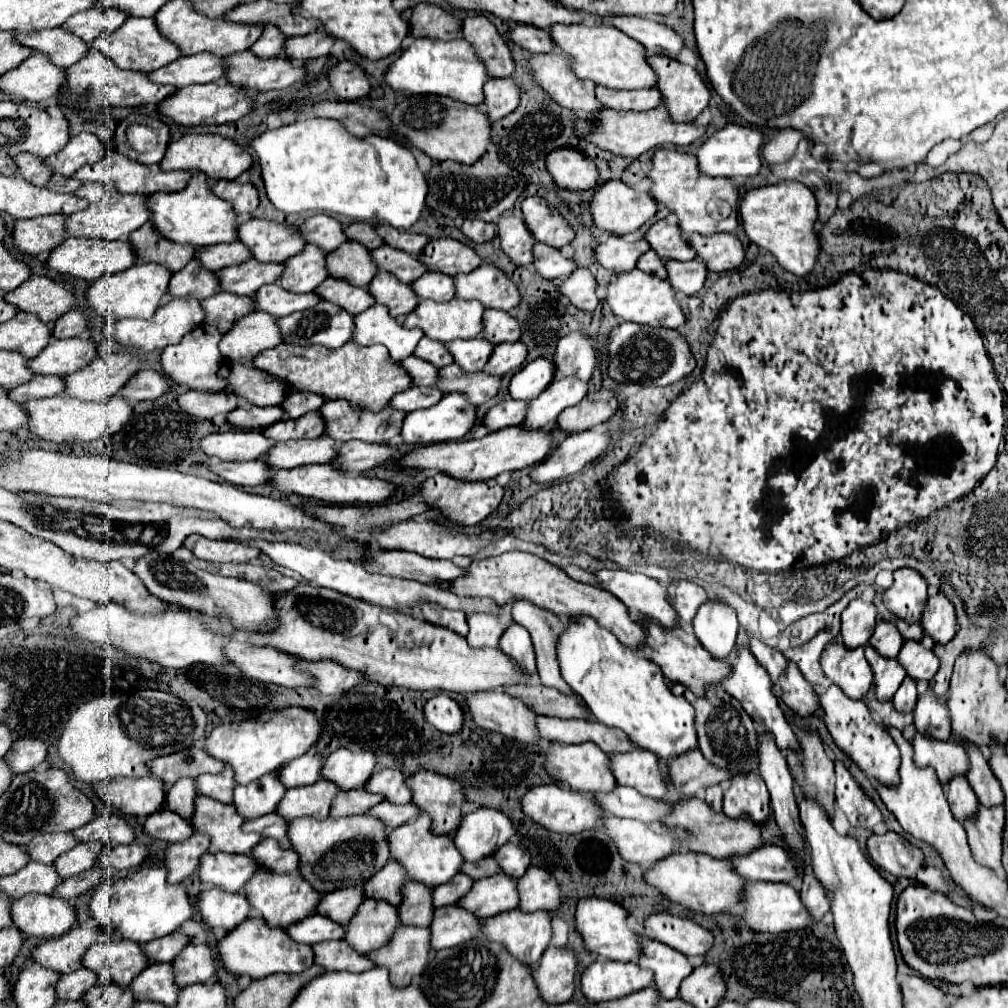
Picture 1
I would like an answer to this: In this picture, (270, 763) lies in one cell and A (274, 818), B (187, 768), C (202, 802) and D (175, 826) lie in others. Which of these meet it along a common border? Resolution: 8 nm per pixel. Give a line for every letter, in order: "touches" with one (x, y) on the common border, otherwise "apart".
A: apart
B: touches (214, 756)
C: apart
D: apart

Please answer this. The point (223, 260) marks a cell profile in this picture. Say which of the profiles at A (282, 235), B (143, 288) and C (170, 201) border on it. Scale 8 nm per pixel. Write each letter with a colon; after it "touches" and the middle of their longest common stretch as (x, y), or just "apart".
A: touches (247, 246)
B: apart
C: touches (217, 243)

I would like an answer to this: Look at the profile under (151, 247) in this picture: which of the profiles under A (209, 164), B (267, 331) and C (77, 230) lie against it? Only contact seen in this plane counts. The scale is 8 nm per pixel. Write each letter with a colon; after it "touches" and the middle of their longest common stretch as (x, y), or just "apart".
A: apart
B: apart
C: touches (138, 228)

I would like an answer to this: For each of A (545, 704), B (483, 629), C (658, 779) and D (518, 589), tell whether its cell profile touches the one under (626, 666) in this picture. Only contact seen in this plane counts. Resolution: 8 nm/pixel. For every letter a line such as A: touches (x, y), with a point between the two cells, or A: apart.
A: touches (585, 704)
B: apart
C: touches (651, 752)
D: touches (605, 628)

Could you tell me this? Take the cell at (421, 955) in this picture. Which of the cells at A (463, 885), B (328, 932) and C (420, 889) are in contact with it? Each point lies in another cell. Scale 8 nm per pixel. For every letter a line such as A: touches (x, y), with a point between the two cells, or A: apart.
A: apart
B: apart
C: touches (415, 925)

